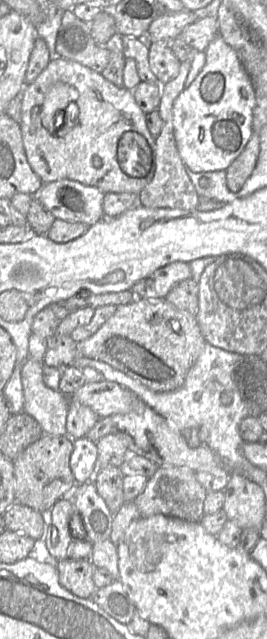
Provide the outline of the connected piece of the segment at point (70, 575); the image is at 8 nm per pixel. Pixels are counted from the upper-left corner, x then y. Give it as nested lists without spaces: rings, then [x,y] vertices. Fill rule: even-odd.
[[[89,559],[79,560],[58,560],[53,561],[56,565],[59,582],[69,592],[80,598],[90,598],[97,589],[93,580],[94,566]]]

